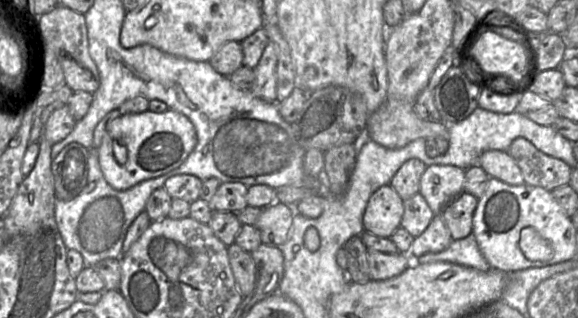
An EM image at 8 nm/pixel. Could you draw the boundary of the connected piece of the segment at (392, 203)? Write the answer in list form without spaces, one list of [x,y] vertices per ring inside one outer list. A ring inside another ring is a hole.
[[[390,184],[377,188],[369,197],[363,213],[363,228],[371,234],[390,238],[400,227],[403,199]]]

